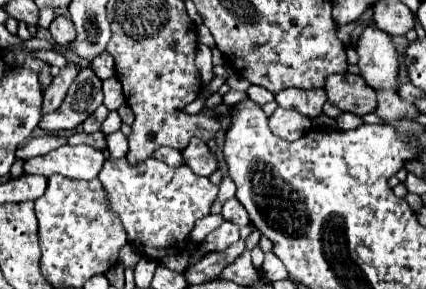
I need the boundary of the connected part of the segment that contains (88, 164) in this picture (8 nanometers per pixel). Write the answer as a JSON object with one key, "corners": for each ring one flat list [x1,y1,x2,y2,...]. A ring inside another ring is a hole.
{"corners":[[63,145,39,157,25,161,25,173,51,177,53,173,69,175,73,179,95,179,105,163,105,155,89,145]]}

